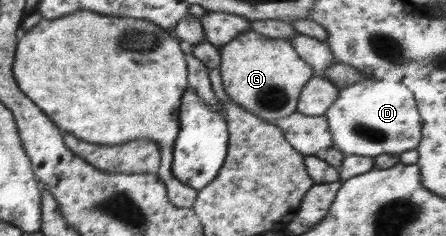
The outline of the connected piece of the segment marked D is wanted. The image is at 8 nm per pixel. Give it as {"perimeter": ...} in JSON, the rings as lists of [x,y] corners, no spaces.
{"perimeter":[[[374,75],[339,89],[334,104],[326,111],[326,122],[332,134],[332,147],[345,155],[376,157],[417,149],[421,142],[422,120],[414,97],[406,86],[389,77]]]}

